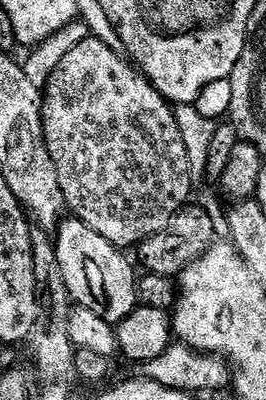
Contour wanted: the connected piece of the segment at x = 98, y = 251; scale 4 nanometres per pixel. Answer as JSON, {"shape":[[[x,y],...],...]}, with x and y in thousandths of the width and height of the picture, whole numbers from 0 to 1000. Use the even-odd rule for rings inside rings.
{"shape":[[[248,540],[211,568],[203,618],[211,650],[226,650],[226,680],[241,680],[241,710],[256,710],[256,730],[289,763],[361,780],[376,800],[417,810],[462,805],[523,765],[523,698],[504,695],[485,650],[447,618],[391,600],[376,580],[346,580],[331,560]]]}

